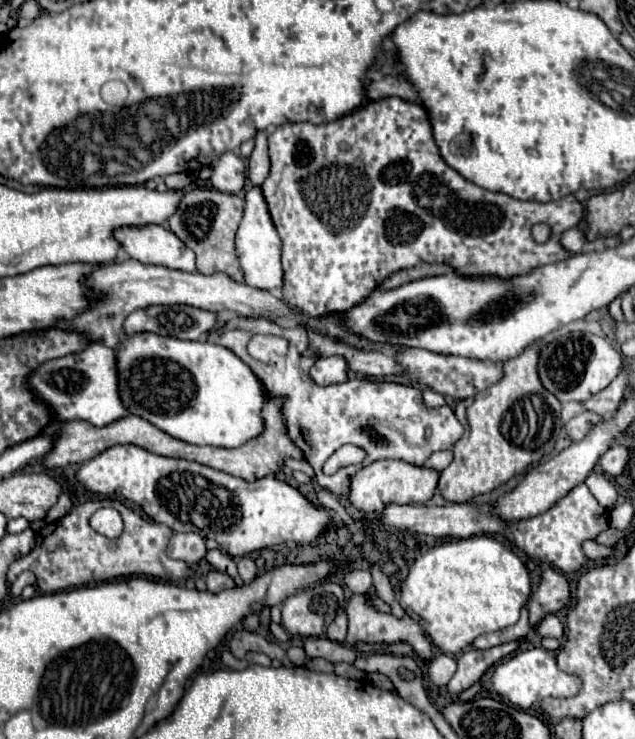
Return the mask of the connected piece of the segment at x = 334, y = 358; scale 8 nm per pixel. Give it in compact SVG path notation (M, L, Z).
M329 355L317 359L317 363L311 367L311 377L317 385L333 385L343 383L347 379L347 361L341 355Z

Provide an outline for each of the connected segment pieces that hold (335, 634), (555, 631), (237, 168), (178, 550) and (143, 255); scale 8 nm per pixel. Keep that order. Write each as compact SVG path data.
M339 613L333 623L327 627L327 637L331 641L337 641L337 643L343 643L345 641L345 635L347 635L347 615L345 613Z
M547 615L537 625L537 631L539 631L541 637L555 637L555 639L559 639L563 635L563 625L561 625L561 621L555 615Z
M227 151L219 157L217 165L213 167L211 185L223 193L239 193L245 185L245 165L243 161Z
M175 533L167 545L167 555L171 559L185 561L187 565L199 563L205 553L205 539L197 533Z
M141 225L141 229L117 229L117 243L131 257L147 265L195 271L195 253L165 225Z

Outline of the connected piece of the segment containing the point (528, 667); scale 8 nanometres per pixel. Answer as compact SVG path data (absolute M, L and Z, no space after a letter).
M541 647L519 651L517 655L499 663L493 671L491 683L501 697L507 697L513 705L521 709L529 709L533 703L539 703L545 697L573 697L577 695L577 689L581 689L581 679L573 677L573 673L561 671L555 665L555 657Z

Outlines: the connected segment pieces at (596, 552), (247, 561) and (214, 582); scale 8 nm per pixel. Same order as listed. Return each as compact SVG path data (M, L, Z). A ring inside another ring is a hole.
M583 541L583 553L591 559L591 561L599 561L607 555L613 553L611 547L603 547L603 545L597 545L595 541Z
M250 557L237 558L237 567L239 567L240 577L245 583L249 583L251 579L254 579L258 572L254 560Z
M209 571L207 573L207 589L217 593L221 589L227 589L233 585L233 577L227 575L227 573L221 573L221 571Z

